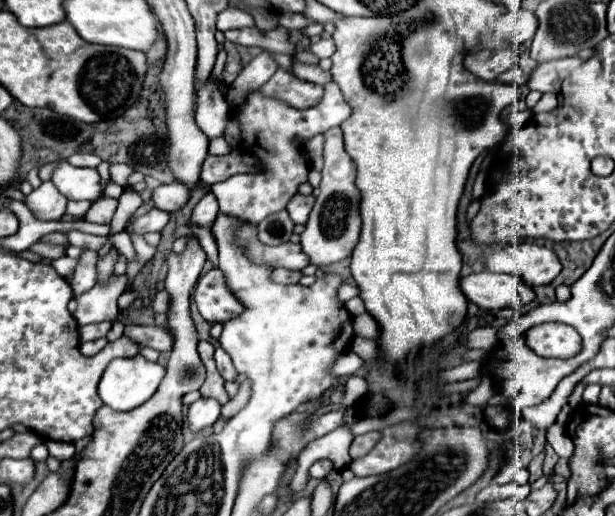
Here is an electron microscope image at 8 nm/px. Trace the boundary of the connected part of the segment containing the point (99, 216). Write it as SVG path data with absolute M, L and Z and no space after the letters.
M106 196L106 198L100 198L100 200L92 202L92 206L90 206L90 210L86 212L84 220L96 222L96 224L110 224L116 208L118 208L118 200L108 198L108 196Z

